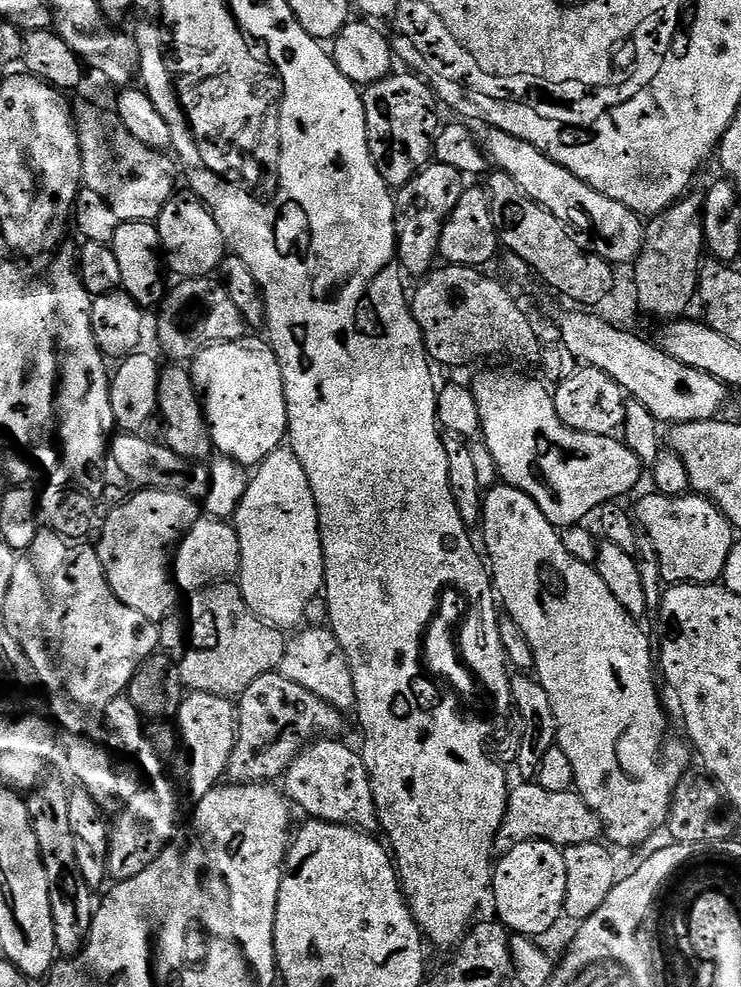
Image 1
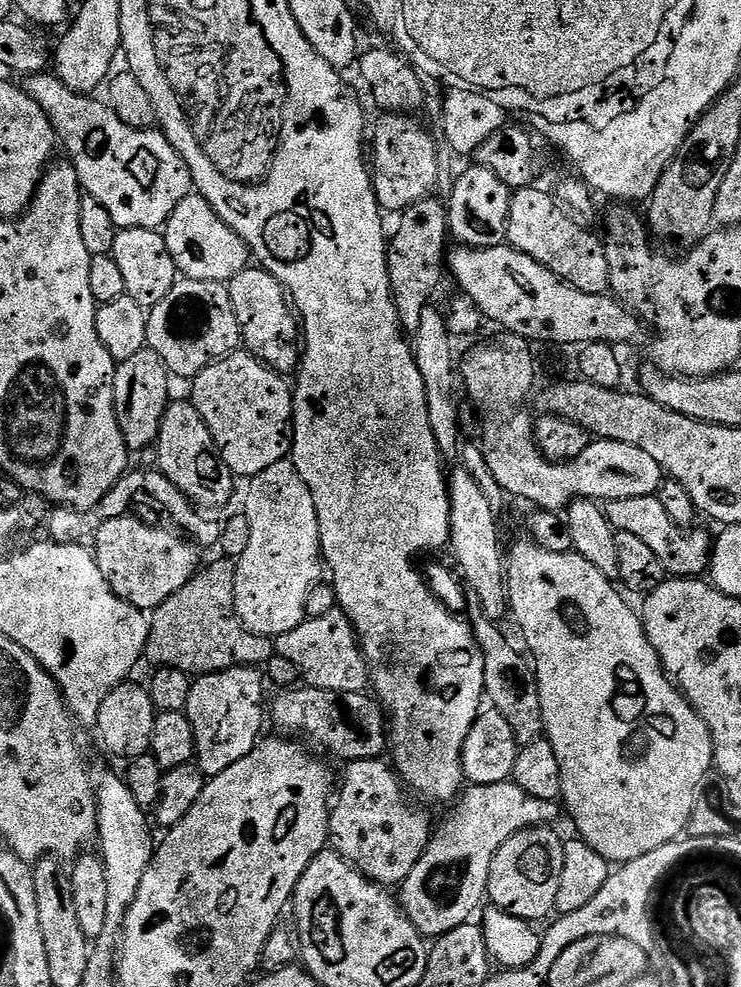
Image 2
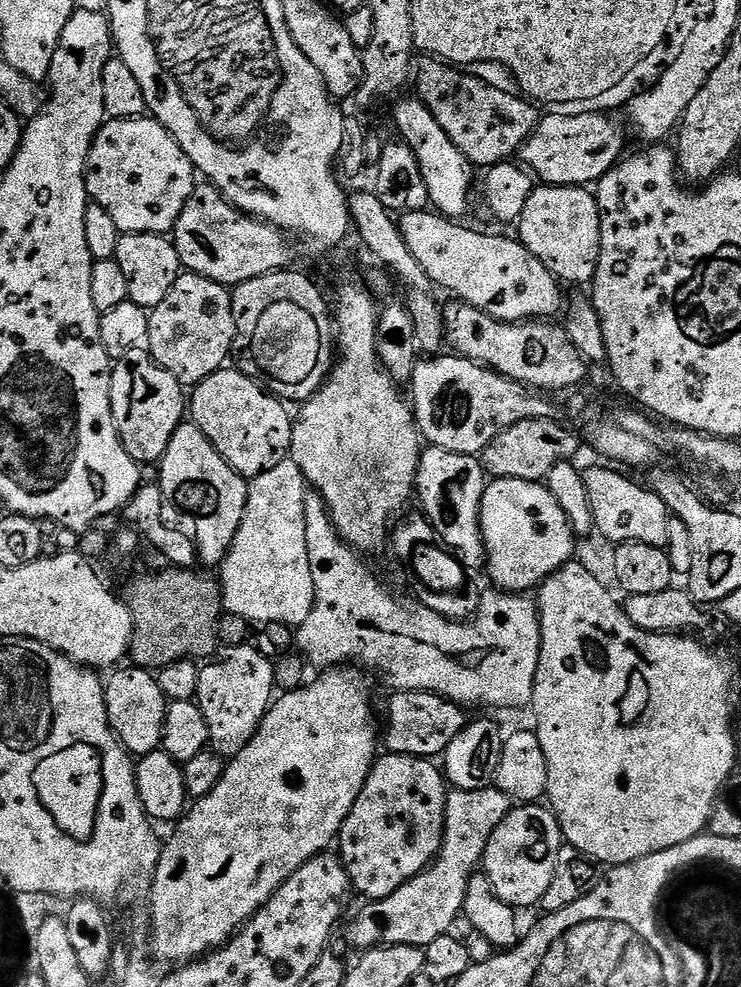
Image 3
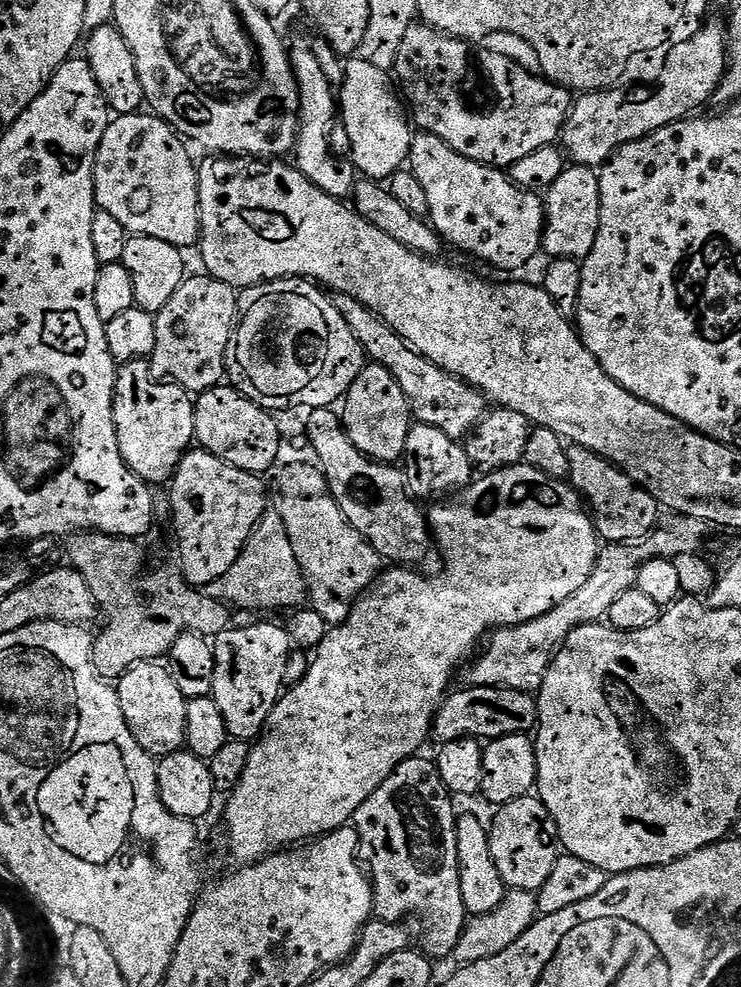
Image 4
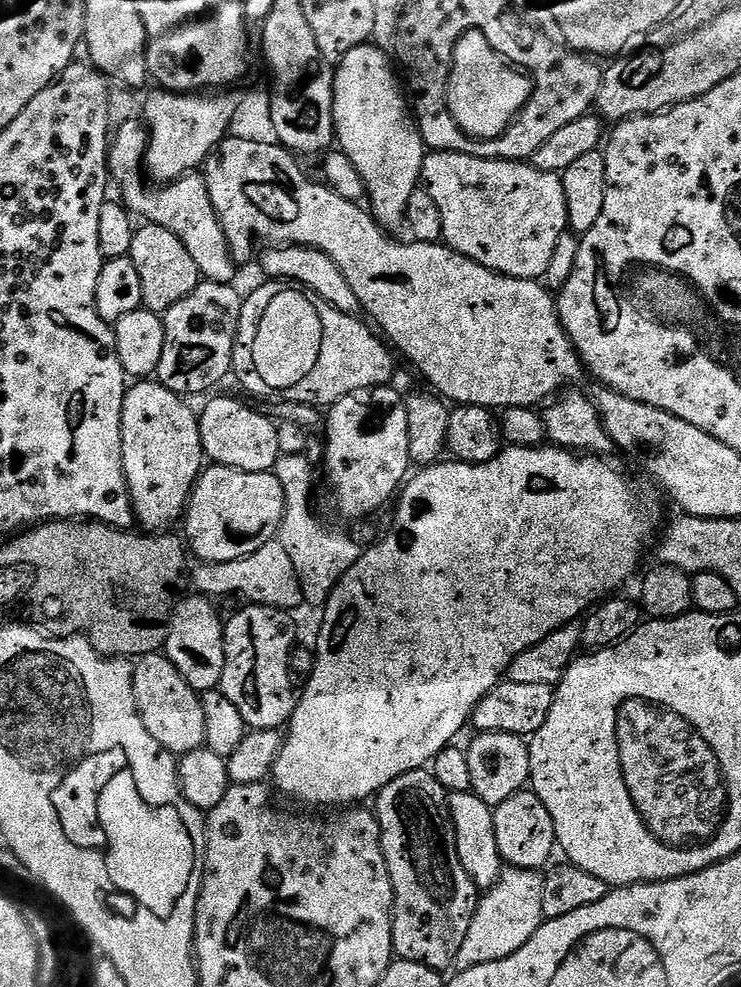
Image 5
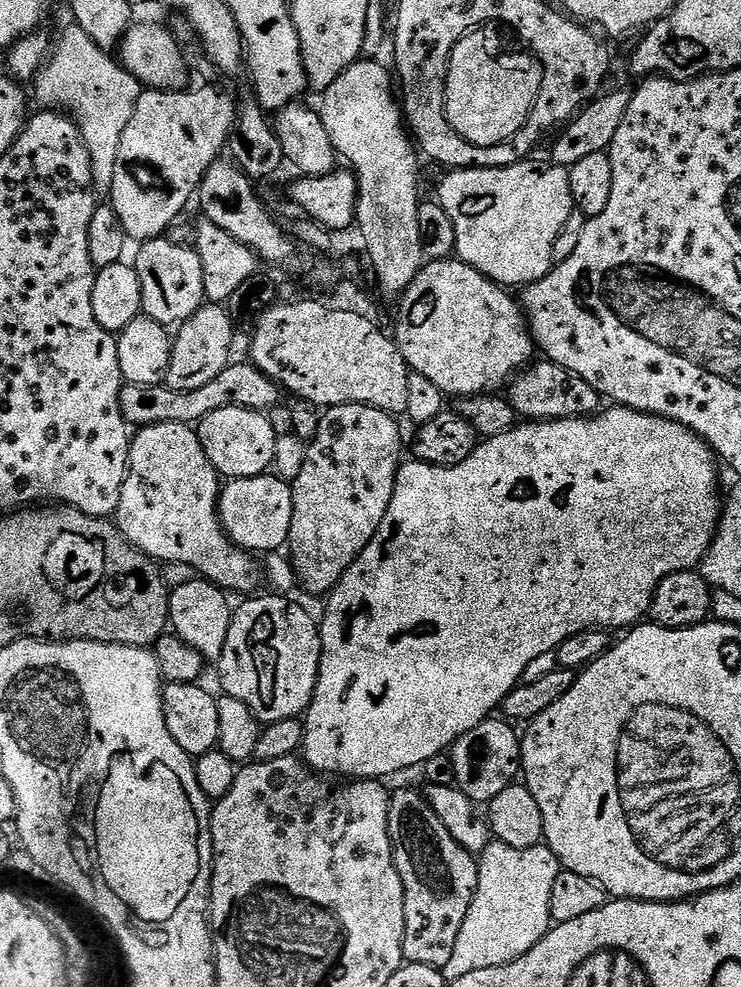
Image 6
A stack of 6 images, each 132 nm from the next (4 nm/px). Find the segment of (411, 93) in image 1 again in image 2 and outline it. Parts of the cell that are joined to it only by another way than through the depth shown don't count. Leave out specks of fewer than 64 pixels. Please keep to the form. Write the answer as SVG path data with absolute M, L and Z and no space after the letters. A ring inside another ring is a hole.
M403 113L382 116L374 132L373 184L381 211L402 214L414 202L427 199L438 180L438 152L433 138L415 117Z

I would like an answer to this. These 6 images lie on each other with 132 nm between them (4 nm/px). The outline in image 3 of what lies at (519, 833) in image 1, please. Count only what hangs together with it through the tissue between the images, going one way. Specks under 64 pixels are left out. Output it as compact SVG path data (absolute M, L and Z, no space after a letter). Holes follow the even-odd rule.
M495 786L449 791L444 815L444 843L438 859L394 890L394 894L365 903L365 908L353 918L348 928L349 942L359 950L371 950L383 944L427 949L434 938L449 935L455 929L452 927L456 919L461 919L468 887L483 865L490 838L513 807L512 797Z

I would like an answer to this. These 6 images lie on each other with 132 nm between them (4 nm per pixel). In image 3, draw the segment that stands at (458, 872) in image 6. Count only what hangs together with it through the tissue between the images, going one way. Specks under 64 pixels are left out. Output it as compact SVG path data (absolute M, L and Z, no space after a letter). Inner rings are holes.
M381 755L373 764L363 790L358 794L350 814L344 819L344 825L340 827L339 859L348 872L351 887L368 896L364 898L369 901L381 900L394 894L394 890L423 872L439 857L440 847L444 843L444 815L450 788L444 772L432 764L435 763L431 759L422 756Z

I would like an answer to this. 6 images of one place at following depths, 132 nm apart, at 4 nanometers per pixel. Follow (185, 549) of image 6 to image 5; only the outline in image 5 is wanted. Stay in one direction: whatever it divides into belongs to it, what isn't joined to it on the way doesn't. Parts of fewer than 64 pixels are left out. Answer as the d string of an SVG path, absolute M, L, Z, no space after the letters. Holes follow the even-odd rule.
M144 378L127 389L122 406L122 454L124 477L132 495L139 527L168 530L183 517L192 487L206 467L200 421L185 402L159 382Z

